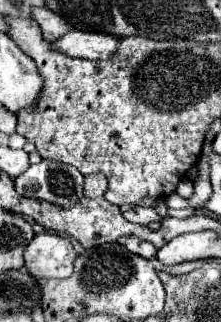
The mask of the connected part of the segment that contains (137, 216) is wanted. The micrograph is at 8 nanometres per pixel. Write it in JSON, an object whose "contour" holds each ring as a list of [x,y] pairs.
{"contour":[[[136,205],[136,207],[128,209],[128,211],[124,211],[124,217],[128,221],[140,223],[140,225],[148,225],[148,223],[154,223],[154,221],[158,221],[158,223],[164,221],[164,217],[158,215],[152,207],[142,207],[142,205]]]}

